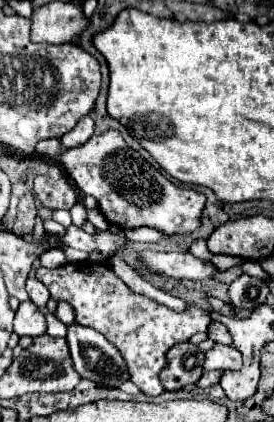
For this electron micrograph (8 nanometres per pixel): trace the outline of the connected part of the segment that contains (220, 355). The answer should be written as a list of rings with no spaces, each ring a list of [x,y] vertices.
[[[215,344],[205,354],[205,370],[239,370],[241,368],[241,354],[235,346]]]

